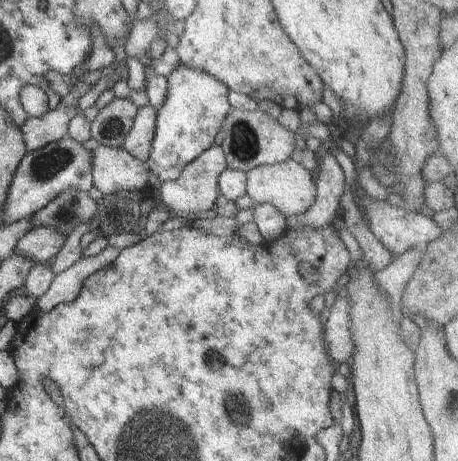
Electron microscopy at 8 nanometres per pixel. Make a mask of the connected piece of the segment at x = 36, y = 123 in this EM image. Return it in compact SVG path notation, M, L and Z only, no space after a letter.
M59 104L41 117L28 117L20 126L27 151L39 150L68 136L71 119L77 116L73 106Z

